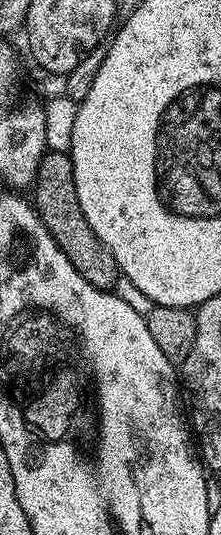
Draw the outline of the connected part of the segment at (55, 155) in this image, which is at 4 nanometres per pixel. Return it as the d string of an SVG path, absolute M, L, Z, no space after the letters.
M46 150L39 161L37 176L31 188L31 202L37 208L37 216L45 223L45 228L55 237L55 245L67 253L67 261L91 281L101 291L116 288L119 278L117 262L112 253L95 237L95 229L87 225L87 217L83 217L83 209L79 205L79 193L75 193L75 169L73 158L66 152Z

